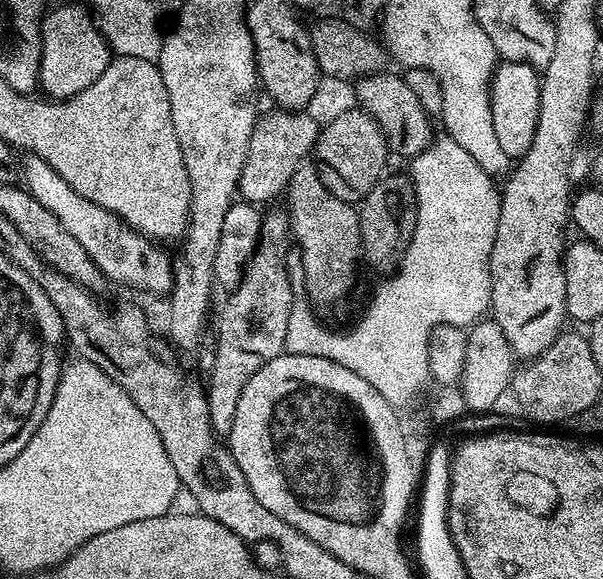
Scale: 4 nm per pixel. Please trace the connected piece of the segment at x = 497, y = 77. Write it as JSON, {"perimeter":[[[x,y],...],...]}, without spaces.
{"perimeter":[[[505,61],[493,72],[493,82],[489,85],[491,121],[495,124],[495,138],[499,140],[499,146],[511,161],[522,159],[531,149],[535,125],[539,123],[540,92],[539,71],[531,65]]]}

